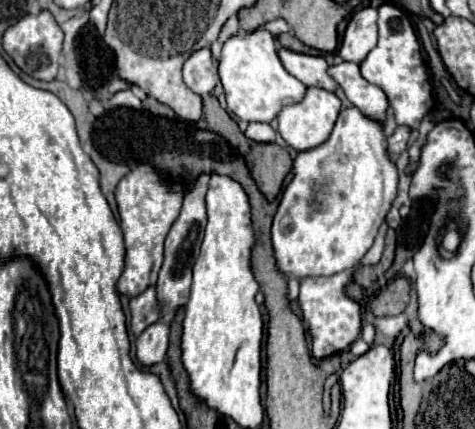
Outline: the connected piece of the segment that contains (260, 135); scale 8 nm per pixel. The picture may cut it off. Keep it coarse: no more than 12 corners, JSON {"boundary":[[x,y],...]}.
{"boundary":[[250,123],[244,131],[252,141],[272,143],[276,131],[270,123]]}

